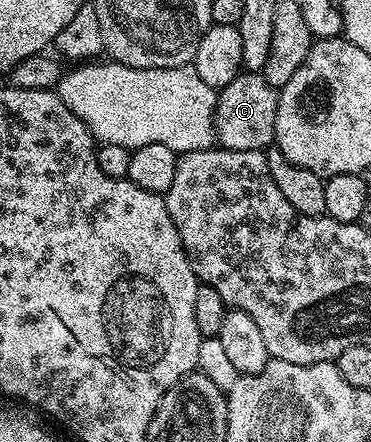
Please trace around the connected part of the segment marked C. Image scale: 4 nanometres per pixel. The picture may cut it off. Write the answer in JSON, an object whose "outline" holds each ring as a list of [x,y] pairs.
{"outline":[[[241,71],[217,97],[215,136],[220,147],[260,152],[274,143],[278,89],[265,81],[261,72]]]}

